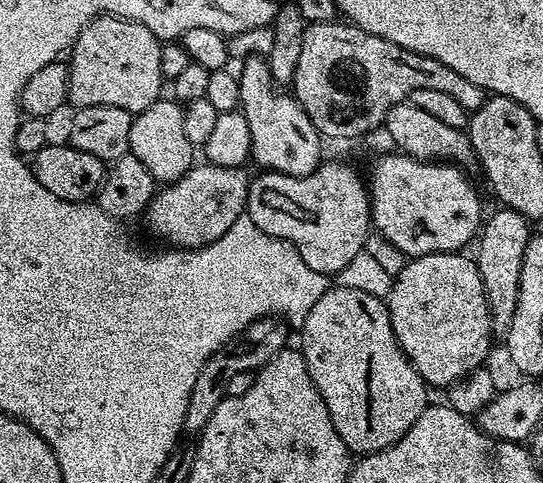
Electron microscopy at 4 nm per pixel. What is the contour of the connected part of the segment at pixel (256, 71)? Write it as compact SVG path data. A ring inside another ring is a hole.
M267 58L248 59L244 63L244 68L238 71L240 80L240 105L239 110L252 120L252 154L251 162L257 163L257 168L281 171L284 175L308 175L315 167L320 166L322 156L320 156L320 143L322 136L317 131L316 126L310 121L310 117L305 113L302 105L296 99L295 94L281 89L276 80L272 78L268 68Z

